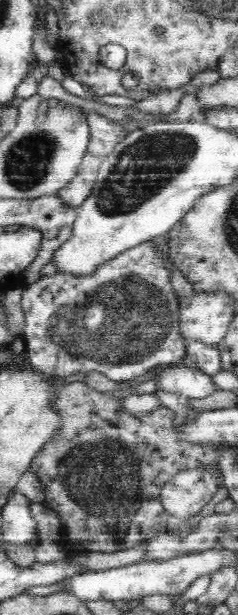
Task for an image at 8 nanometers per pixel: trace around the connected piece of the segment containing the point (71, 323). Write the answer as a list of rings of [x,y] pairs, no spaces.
[[[146,242],[99,268],[91,278],[54,274],[22,286],[23,339],[28,366],[46,378],[99,372],[111,380],[124,381],[134,379],[160,364],[181,363],[186,357],[185,342],[179,336],[176,295],[164,266],[153,253],[151,242]]]

